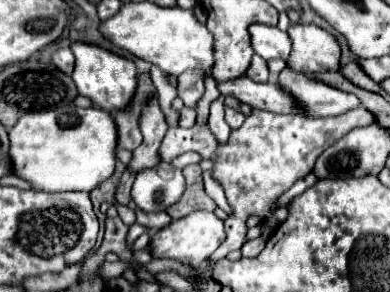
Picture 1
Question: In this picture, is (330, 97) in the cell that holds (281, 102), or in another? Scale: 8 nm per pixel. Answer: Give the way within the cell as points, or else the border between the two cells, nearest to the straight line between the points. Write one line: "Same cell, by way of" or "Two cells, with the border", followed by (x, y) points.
Two cells, with the border (276, 80), (276, 82), (279, 84), (279, 89), (285, 90), (288, 94), (292, 94), (292, 96), (297, 100), (299, 107), (302, 108), (302, 114)

